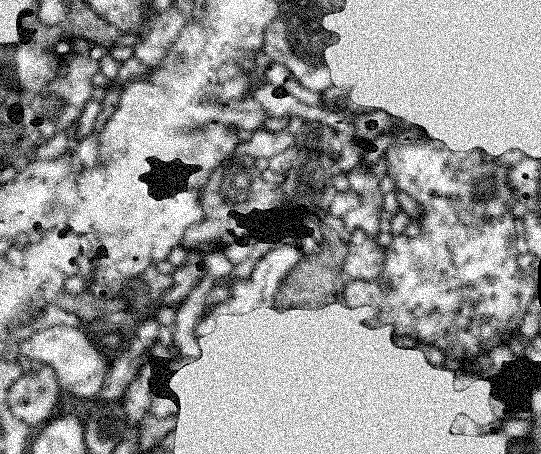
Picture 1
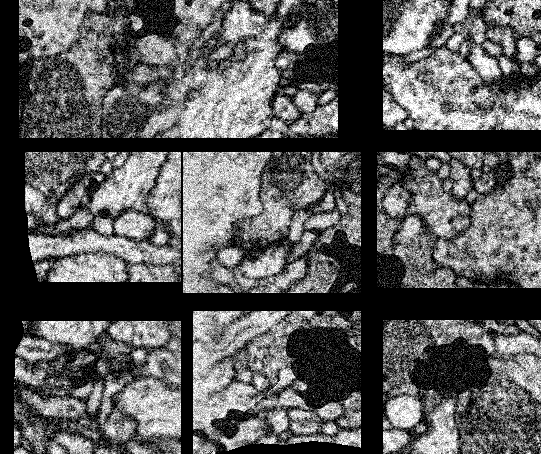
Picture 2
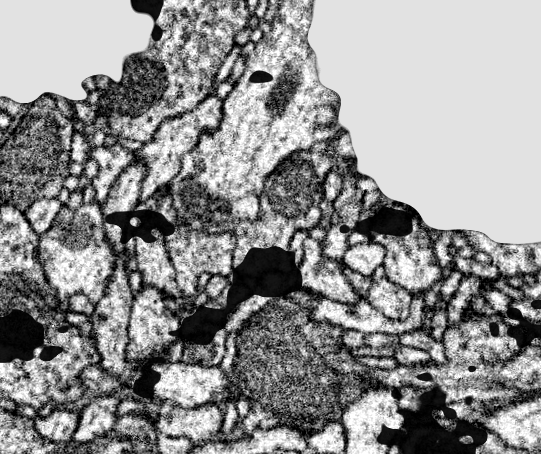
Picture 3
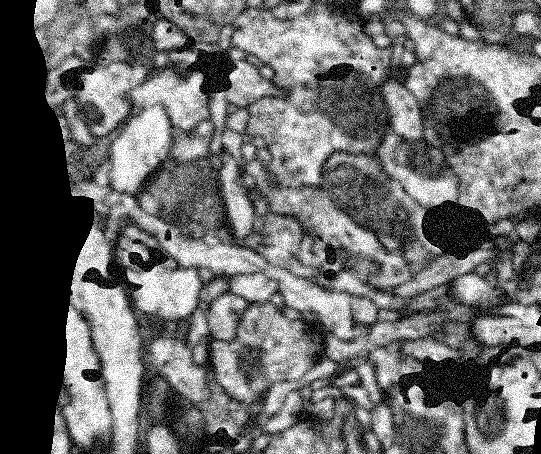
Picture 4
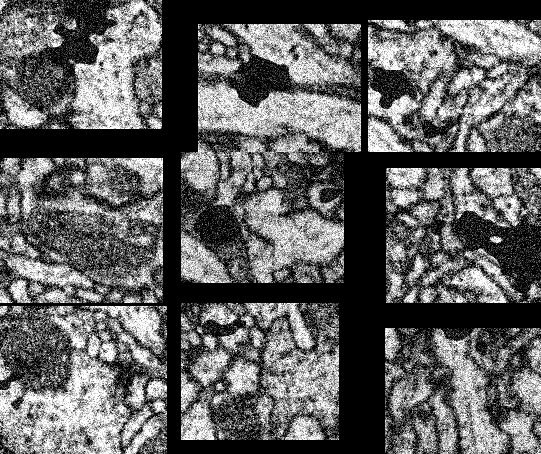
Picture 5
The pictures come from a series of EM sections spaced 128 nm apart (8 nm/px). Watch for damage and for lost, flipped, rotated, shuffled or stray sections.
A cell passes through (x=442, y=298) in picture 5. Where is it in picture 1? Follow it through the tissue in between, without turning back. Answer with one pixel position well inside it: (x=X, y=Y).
(x=345, y=202)

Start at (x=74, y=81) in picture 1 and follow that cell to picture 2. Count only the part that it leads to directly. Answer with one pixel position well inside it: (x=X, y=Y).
(x=122, y=116)

